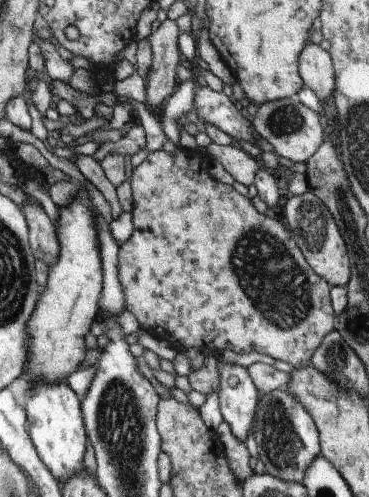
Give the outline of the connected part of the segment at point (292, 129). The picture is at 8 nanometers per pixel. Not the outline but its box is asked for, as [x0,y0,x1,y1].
[251,94,324,163]

